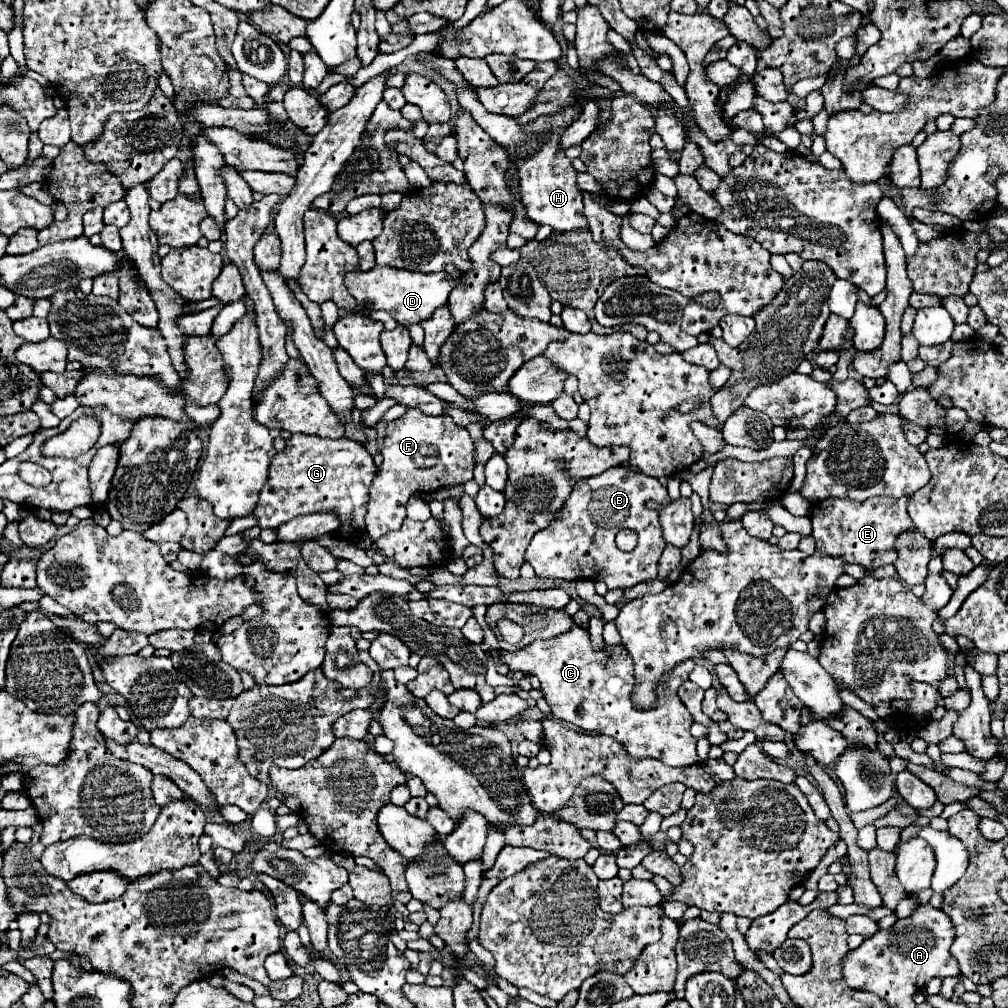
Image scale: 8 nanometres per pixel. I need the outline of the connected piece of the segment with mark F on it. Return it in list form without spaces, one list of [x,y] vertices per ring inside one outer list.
[[[409,409],[397,421],[387,423],[383,441],[383,463],[369,487],[367,503],[367,535],[377,541],[387,531],[401,527],[405,519],[405,503],[415,493],[433,493],[439,487],[461,485],[473,479],[475,443],[465,427],[453,423],[449,415],[431,417],[419,409]]]

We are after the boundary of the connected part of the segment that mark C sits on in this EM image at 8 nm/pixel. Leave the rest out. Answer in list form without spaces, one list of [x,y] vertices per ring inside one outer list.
[[[575,623],[569,631],[557,637],[533,641],[513,653],[497,653],[505,659],[511,671],[523,671],[527,675],[535,675],[541,681],[553,717],[567,721],[587,733],[615,737],[635,759],[655,757],[671,767],[699,763],[699,757],[695,753],[697,739],[693,739],[693,735],[689,733],[693,719],[677,695],[677,689],[689,679],[689,673],[693,671],[695,659],[685,659],[675,671],[661,677],[656,689],[658,697],[655,711],[635,711],[629,701],[633,663],[623,645],[605,645],[603,649],[591,649],[589,631]]]

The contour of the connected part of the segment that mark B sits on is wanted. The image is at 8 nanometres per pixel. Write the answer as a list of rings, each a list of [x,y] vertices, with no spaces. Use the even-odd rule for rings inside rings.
[[[611,467],[611,473],[577,479],[555,519],[533,535],[525,559],[539,577],[603,581],[609,589],[629,589],[637,583],[657,579],[657,563],[665,541],[657,511],[649,509],[647,503],[663,503],[667,497],[667,489],[657,479],[633,467]],[[621,529],[633,529],[639,535],[639,543],[631,553],[615,545],[615,535]]]

